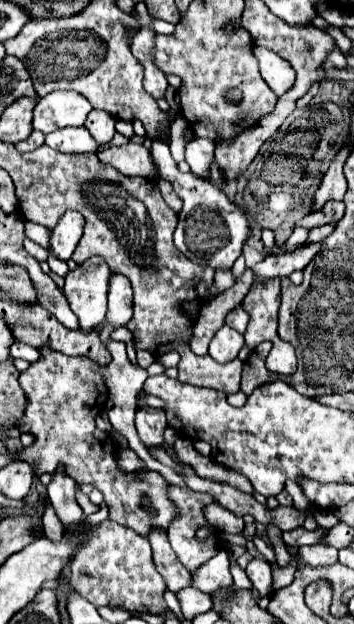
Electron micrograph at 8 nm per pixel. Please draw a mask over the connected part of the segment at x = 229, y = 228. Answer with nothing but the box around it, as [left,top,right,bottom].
[151,142,249,268]

